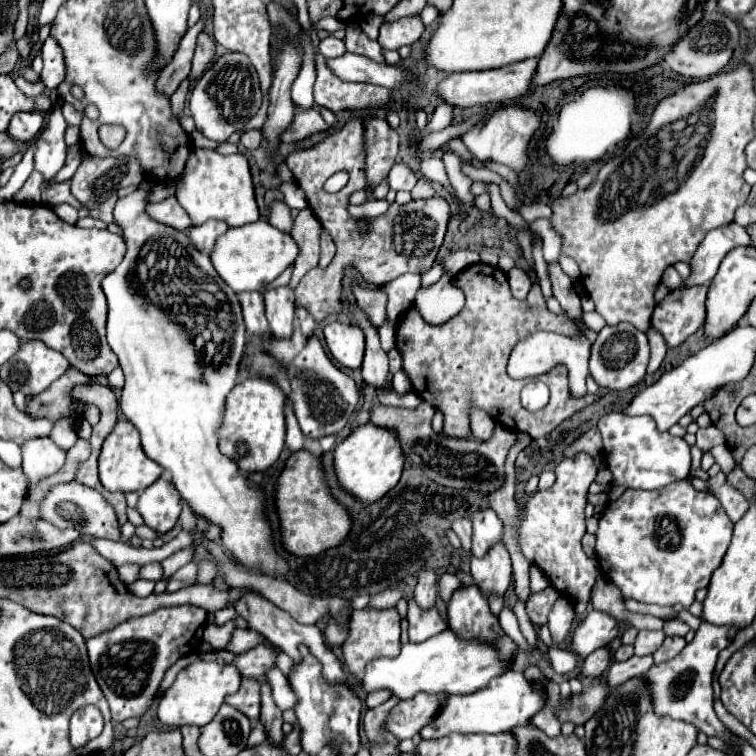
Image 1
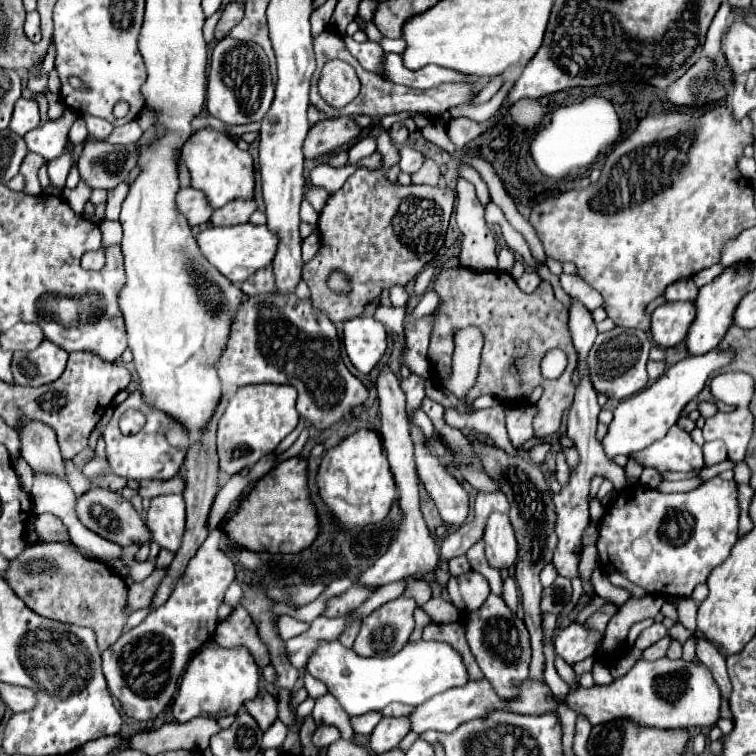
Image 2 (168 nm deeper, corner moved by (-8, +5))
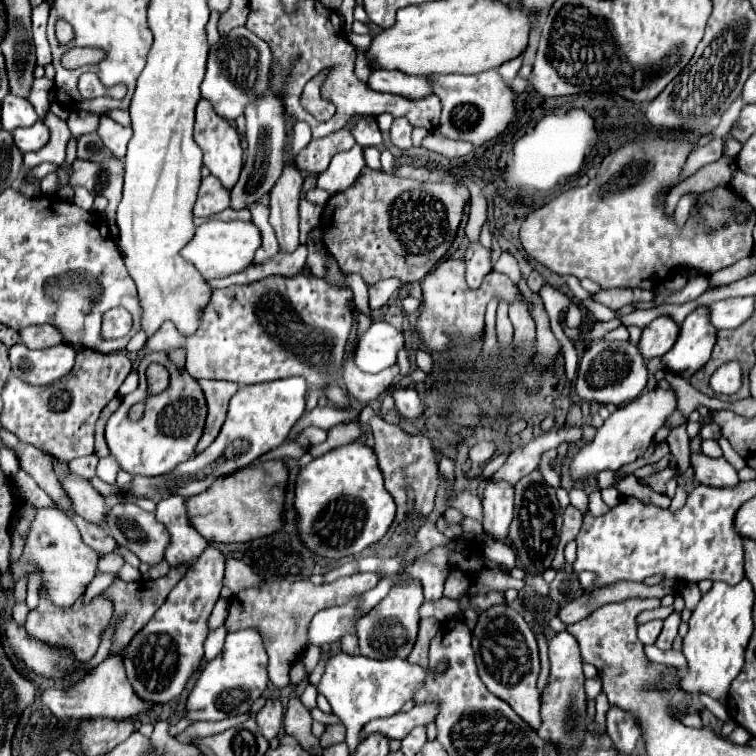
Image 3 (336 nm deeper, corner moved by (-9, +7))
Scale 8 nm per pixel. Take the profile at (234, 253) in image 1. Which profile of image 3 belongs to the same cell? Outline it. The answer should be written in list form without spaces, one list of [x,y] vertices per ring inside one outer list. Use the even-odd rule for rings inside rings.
[[[207,220],[201,224],[191,238],[191,242],[181,250],[181,256],[189,260],[207,280],[213,278],[225,278],[237,272],[243,272],[253,264],[253,256],[261,246],[261,234],[257,232],[257,226],[251,222],[221,222],[221,220]]]

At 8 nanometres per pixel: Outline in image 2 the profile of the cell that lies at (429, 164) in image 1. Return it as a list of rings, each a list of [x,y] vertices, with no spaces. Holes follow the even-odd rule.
[[[460,178],[458,180],[458,210],[456,222],[462,232],[460,264],[474,272],[496,270],[496,236],[484,220],[484,206],[478,202],[474,186]]]

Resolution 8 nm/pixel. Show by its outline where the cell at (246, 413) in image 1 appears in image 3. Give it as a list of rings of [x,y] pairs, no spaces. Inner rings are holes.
[[[285,378],[285,380],[255,384],[249,388],[239,388],[229,402],[227,420],[219,436],[205,452],[179,464],[173,472],[165,476],[153,476],[153,478],[135,476],[131,488],[127,488],[127,496],[135,496],[135,498],[147,496],[159,502],[161,498],[171,494],[189,498],[193,494],[205,492],[219,476],[229,476],[255,462],[261,454],[281,446],[287,440],[293,424],[301,418],[305,410],[305,392],[307,386],[303,378]]]

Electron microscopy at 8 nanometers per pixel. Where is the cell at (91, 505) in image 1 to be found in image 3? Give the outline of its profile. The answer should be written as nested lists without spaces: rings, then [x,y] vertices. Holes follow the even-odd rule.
[[[119,500],[117,504],[113,504],[105,516],[105,524],[107,524],[107,532],[109,536],[113,536],[113,540],[121,546],[127,548],[129,552],[133,552],[141,562],[147,564],[157,564],[163,560],[163,550],[169,542],[169,532],[165,530],[163,524],[157,522],[155,514],[149,514],[145,510],[141,510],[139,506],[135,506],[133,502],[125,502]]]

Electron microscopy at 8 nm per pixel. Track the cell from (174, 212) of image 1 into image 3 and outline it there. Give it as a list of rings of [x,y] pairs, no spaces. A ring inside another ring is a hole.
[[[213,176],[203,178],[193,206],[193,216],[209,218],[213,214],[219,214],[227,206],[229,206],[229,192],[221,186],[221,182]]]

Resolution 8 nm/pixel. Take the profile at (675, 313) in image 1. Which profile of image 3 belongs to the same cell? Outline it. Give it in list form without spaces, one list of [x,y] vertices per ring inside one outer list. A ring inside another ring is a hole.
[[[659,316],[643,328],[639,350],[643,358],[667,354],[679,336],[679,324],[671,316]]]

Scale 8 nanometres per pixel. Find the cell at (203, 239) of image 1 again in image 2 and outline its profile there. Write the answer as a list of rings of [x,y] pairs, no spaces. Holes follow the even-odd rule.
[[[238,198],[238,200],[232,200],[228,202],[226,206],[214,210],[212,218],[210,218],[210,224],[212,226],[230,226],[230,224],[242,224],[242,222],[248,222],[250,214],[256,210],[256,200],[250,198],[250,200],[244,200],[244,198]]]

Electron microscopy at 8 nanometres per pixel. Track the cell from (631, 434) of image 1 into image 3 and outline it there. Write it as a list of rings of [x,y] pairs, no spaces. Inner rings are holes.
[[[691,452],[691,468],[697,482],[707,486],[735,486],[739,482],[737,470],[725,458],[709,458],[699,452]]]

